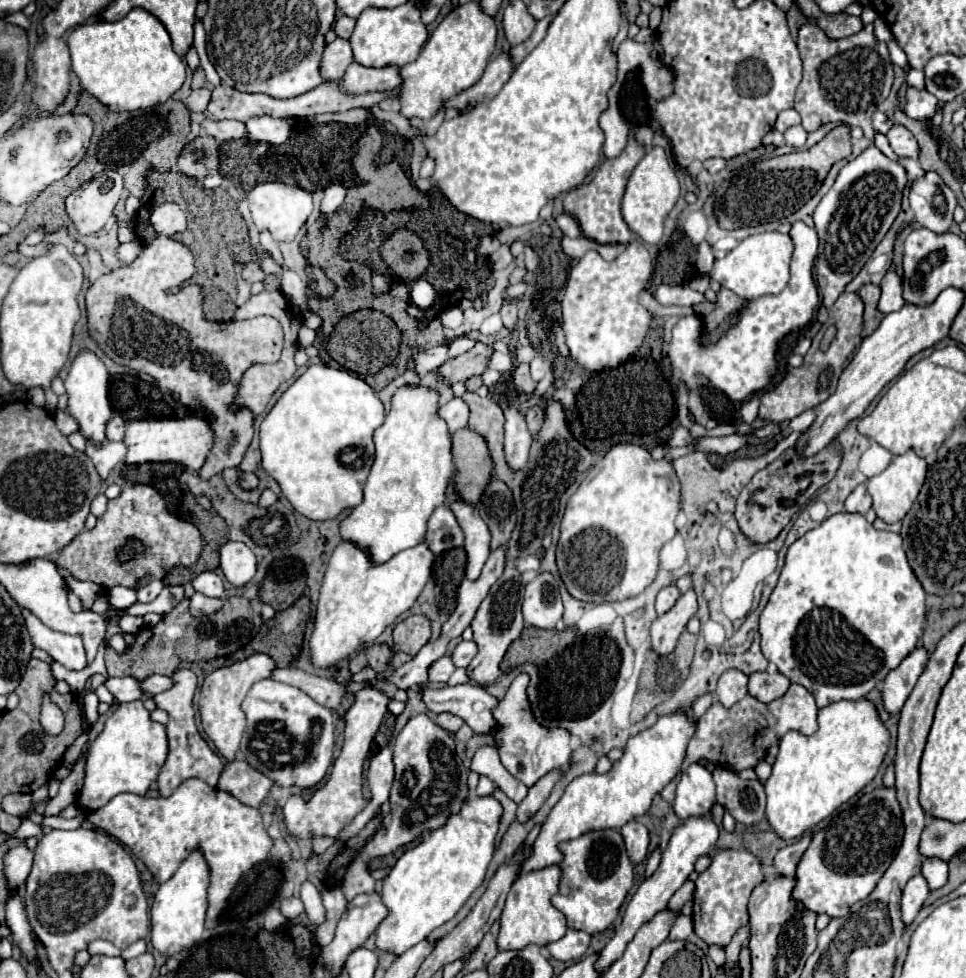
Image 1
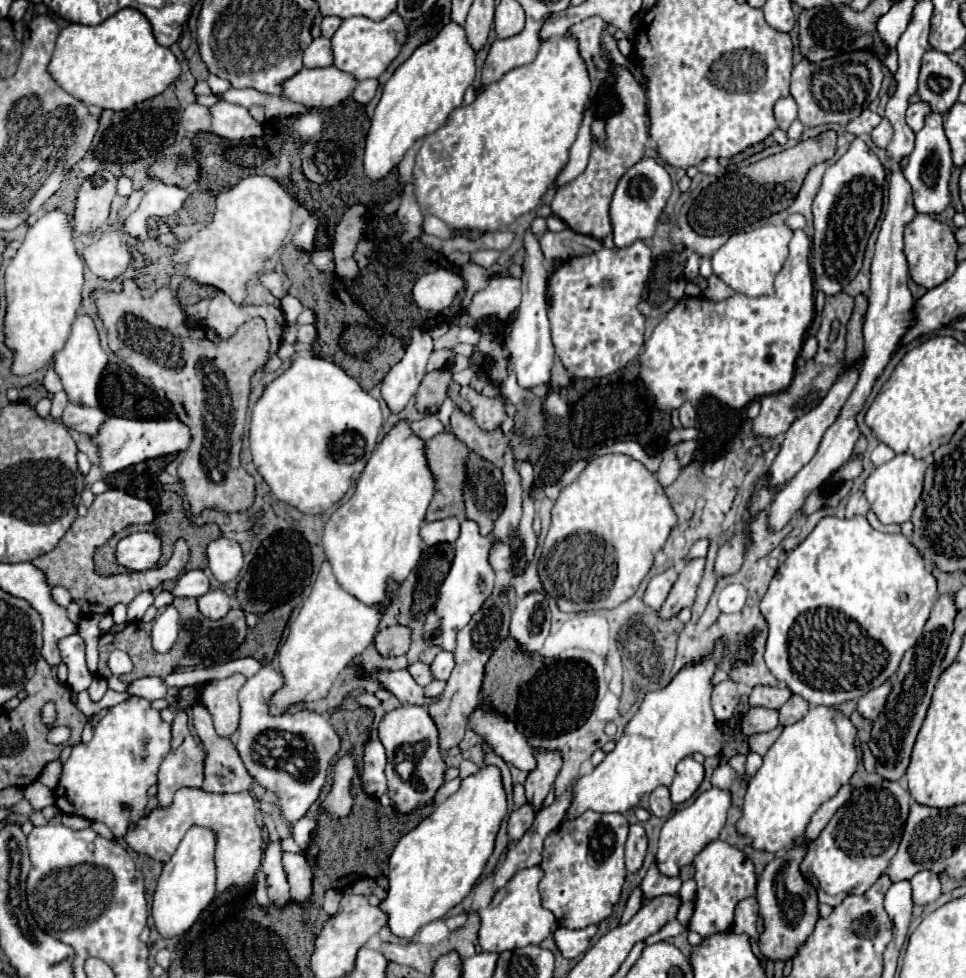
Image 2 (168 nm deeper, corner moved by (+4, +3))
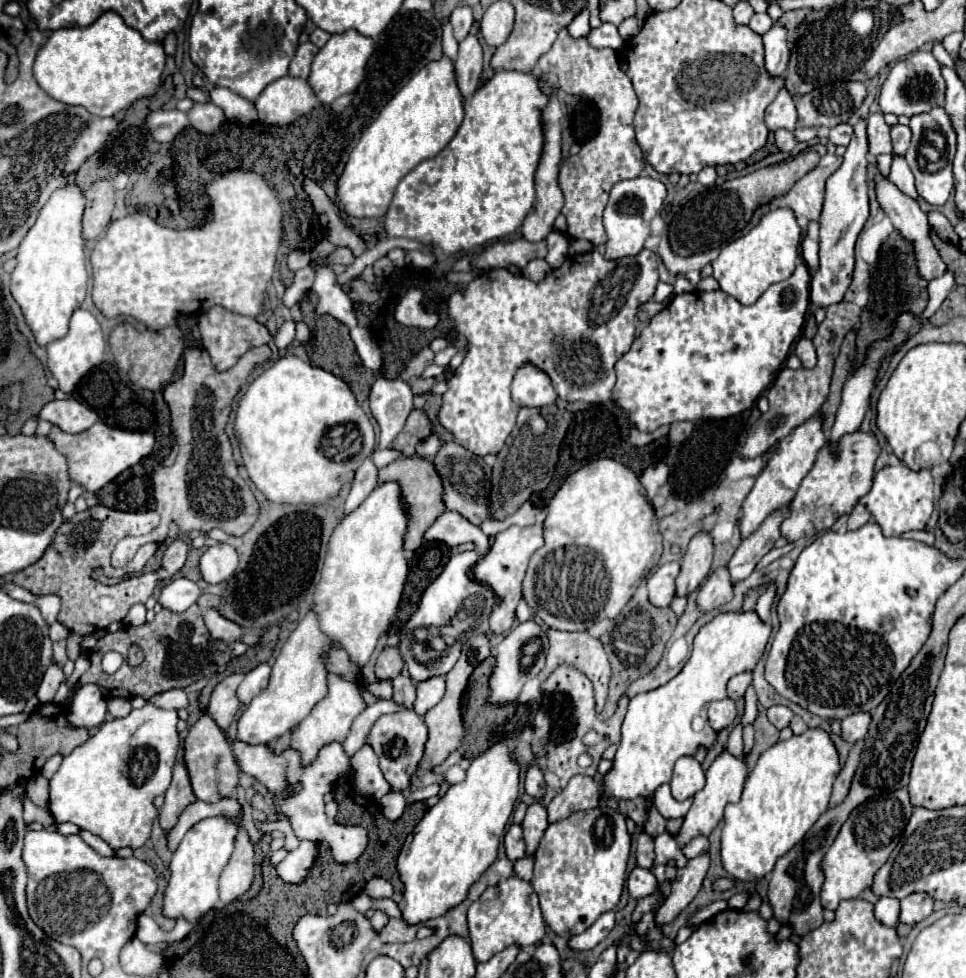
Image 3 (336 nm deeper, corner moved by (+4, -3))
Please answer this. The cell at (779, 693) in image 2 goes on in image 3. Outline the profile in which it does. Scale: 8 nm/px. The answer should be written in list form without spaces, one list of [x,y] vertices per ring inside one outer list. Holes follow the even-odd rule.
[[[780,704],[770,706],[770,708],[766,710],[766,714],[768,714],[768,720],[770,720],[778,730],[782,730],[784,726],[788,726],[790,720],[792,720],[792,716],[794,716],[788,706],[780,706]]]

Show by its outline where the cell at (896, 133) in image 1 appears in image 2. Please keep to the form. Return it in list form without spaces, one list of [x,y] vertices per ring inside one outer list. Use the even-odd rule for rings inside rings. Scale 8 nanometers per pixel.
[[[882,118],[882,122],[870,132],[870,136],[878,148],[886,148],[888,142],[892,140],[892,124],[886,118]]]

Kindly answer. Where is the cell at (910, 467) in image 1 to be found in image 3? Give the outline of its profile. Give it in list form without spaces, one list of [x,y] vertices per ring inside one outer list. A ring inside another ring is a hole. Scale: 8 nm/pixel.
[[[904,464],[886,466],[874,476],[872,490],[860,498],[872,518],[880,524],[884,536],[898,536],[908,530],[924,530],[934,510],[934,478],[930,470],[910,470]]]

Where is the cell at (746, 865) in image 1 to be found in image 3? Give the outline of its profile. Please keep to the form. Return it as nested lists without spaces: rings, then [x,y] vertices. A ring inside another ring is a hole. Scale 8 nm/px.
[[[700,836],[700,838],[694,838],[694,840],[692,840],[684,850],[682,850],[682,854],[684,854],[688,860],[692,860],[692,858],[696,858],[696,856],[700,856],[700,854],[708,852],[708,848],[710,848],[708,838]]]

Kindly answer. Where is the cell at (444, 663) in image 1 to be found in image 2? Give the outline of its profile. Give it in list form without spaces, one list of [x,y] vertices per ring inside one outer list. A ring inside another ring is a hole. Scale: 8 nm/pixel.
[[[414,662],[414,664],[410,664],[406,670],[410,672],[410,676],[412,676],[412,678],[416,680],[416,684],[420,684],[420,686],[426,686],[426,684],[430,684],[430,682],[434,680],[432,674],[428,674],[428,664]]]

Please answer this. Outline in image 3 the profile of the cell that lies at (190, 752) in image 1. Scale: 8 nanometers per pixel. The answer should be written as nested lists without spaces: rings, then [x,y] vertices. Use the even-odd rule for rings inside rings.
[[[176,762],[174,772],[172,772],[172,784],[166,790],[164,806],[160,808],[160,814],[158,814],[162,830],[170,830],[178,822],[180,812],[194,800],[196,800],[196,796],[192,792],[188,768],[184,762]]]

